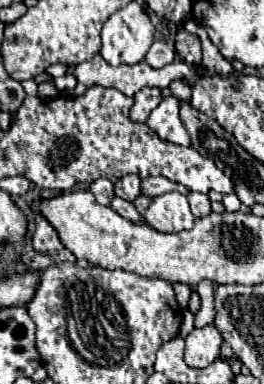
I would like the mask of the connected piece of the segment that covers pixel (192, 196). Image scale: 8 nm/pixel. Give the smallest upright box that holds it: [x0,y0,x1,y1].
[188,193,210,217]

